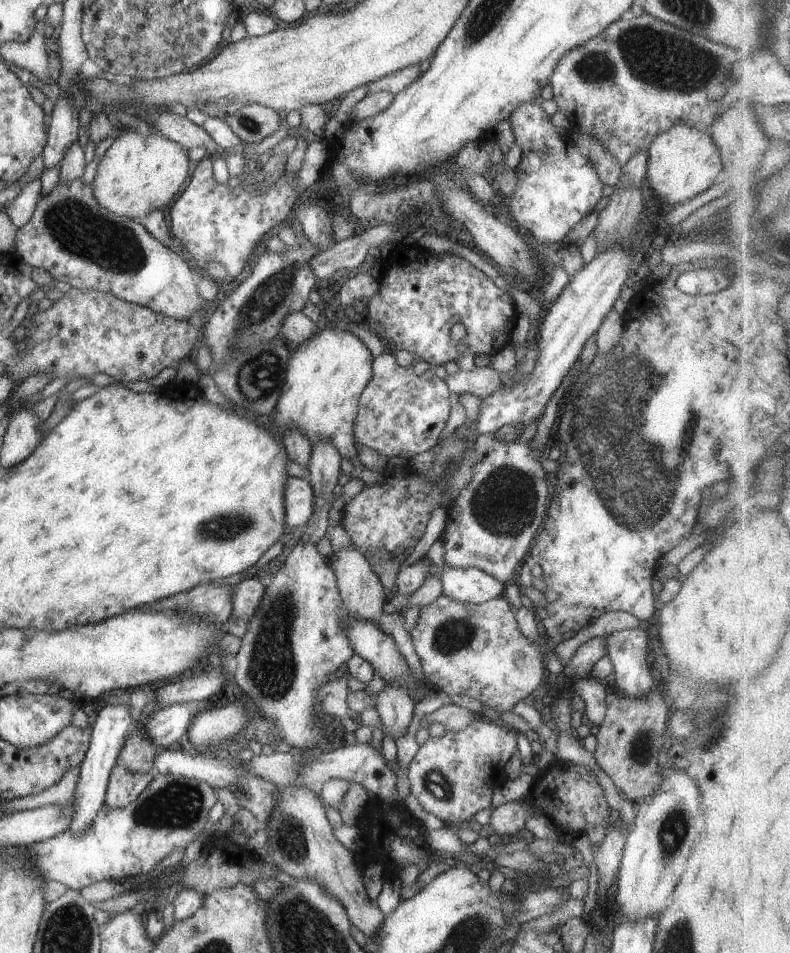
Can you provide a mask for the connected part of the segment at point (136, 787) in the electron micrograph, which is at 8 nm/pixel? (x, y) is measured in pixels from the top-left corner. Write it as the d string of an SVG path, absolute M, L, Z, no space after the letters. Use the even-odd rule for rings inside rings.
M117 765L110 774L105 807L122 809L131 804L152 783L154 774L132 773Z

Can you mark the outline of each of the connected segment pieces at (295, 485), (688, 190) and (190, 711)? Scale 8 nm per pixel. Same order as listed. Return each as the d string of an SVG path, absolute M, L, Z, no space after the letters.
M291 477L285 485L285 524L294 529L296 527L306 527L315 516L315 493L307 479Z
M676 122L670 129L660 132L648 148L647 179L656 197L666 203L687 203L720 181L723 159L711 135L694 126Z
M176 702L151 713L146 724L147 736L164 749L183 740L188 726L201 710L201 702Z

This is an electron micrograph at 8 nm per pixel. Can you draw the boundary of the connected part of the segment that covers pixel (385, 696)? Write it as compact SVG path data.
M386 681L386 688L376 694L375 708L384 733L394 735L397 740L407 733L416 706L407 687Z

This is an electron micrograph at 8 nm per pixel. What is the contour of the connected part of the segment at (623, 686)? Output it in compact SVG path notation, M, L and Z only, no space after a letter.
M642 628L622 630L621 632L612 632L605 636L606 653L612 666L614 687L616 692L620 692L624 697L634 699L644 699L653 690L654 682L650 676L650 666L646 661L648 657L648 636Z

